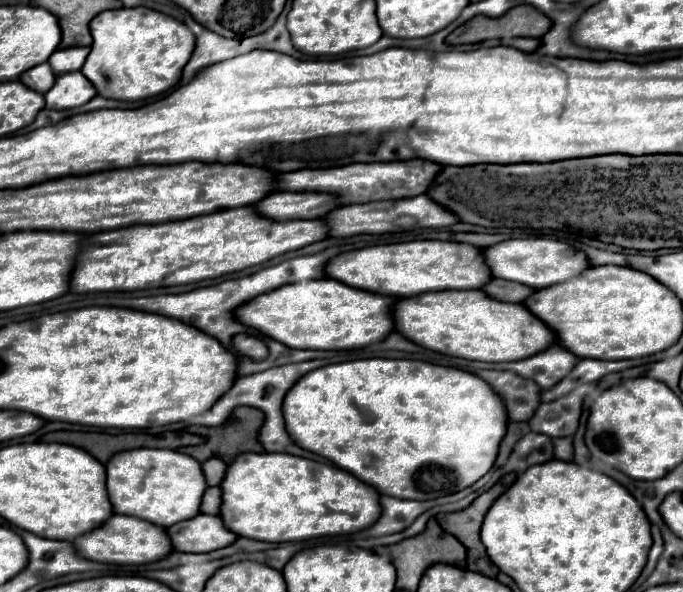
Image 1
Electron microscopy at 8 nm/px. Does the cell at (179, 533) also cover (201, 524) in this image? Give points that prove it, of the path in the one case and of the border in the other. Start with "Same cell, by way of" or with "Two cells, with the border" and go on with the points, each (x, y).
Same cell, by way of (192, 537)

